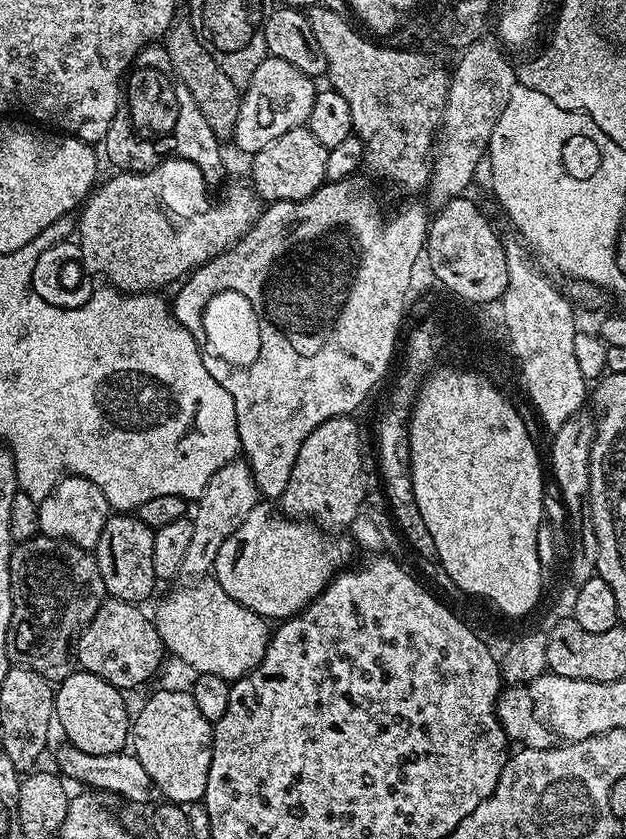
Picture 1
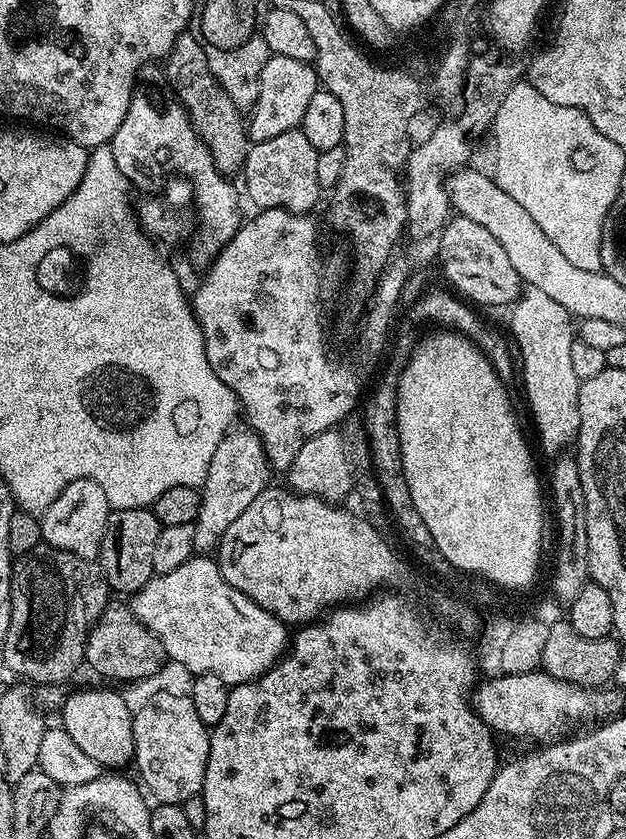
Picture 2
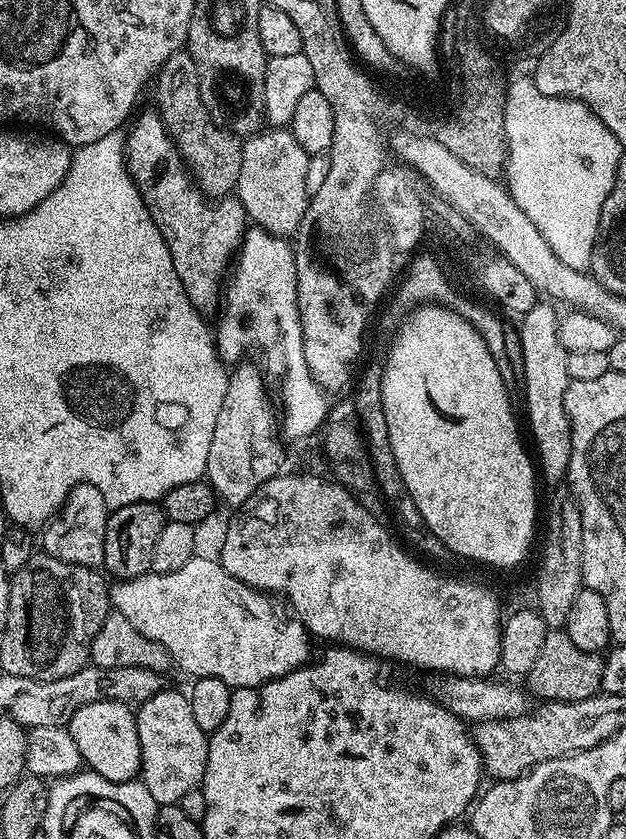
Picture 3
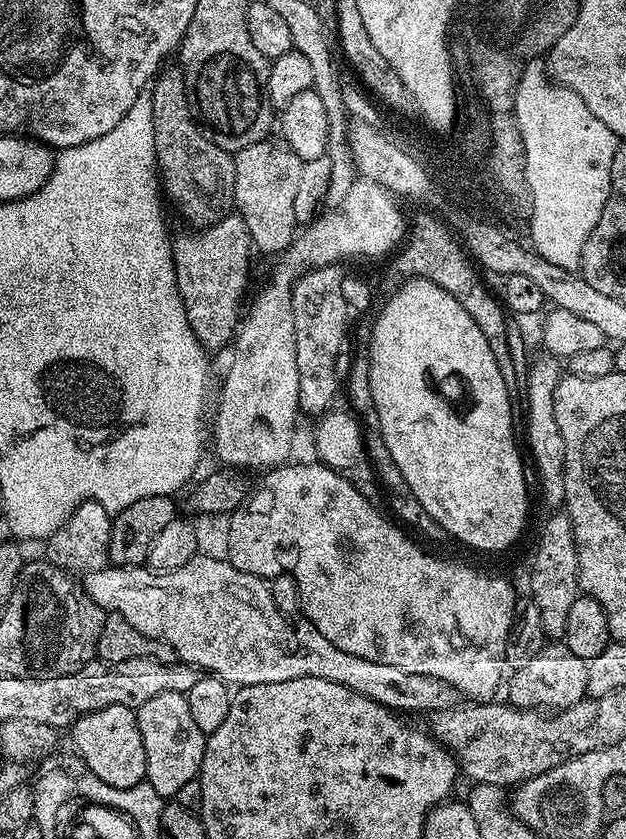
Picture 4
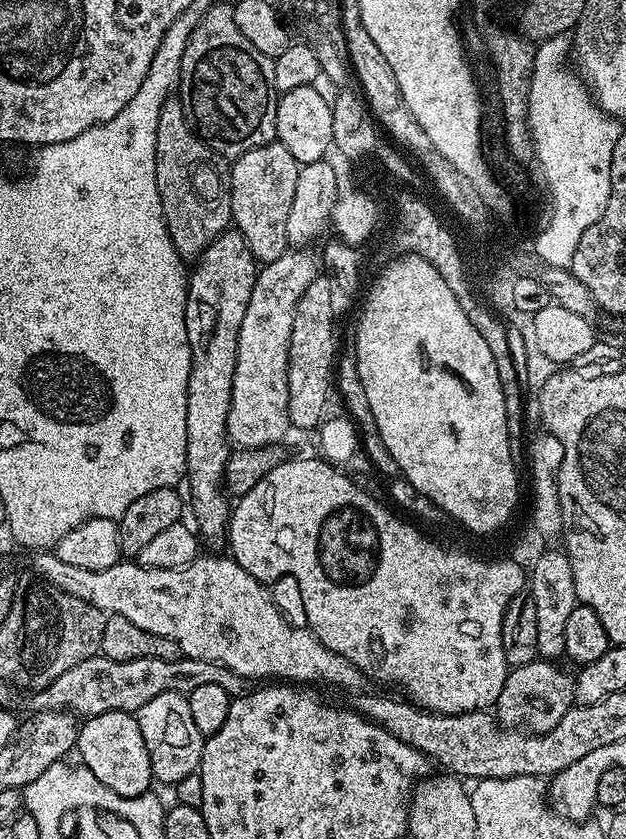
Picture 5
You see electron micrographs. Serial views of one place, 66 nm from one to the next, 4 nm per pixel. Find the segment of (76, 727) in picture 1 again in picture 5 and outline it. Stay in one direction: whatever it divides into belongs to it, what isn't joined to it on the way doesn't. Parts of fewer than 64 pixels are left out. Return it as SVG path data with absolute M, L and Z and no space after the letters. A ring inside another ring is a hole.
M107 712L87 717L79 725L75 751L80 752L79 763L88 768L102 786L110 786L114 794L142 796L149 791L148 787L153 787L150 754L142 742L142 730L138 730L138 722L131 712Z

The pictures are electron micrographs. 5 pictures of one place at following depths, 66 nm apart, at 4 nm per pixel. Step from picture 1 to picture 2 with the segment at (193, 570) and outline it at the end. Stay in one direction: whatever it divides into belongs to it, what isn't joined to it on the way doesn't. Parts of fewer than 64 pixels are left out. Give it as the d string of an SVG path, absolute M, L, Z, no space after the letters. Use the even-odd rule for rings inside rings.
M251 430L236 431L229 431L223 442L219 444L200 488L199 514L196 516L195 522L195 546L197 551L202 554L219 545L221 537L229 529L230 524L270 484L270 480L268 480L270 465L265 457L264 444L259 436Z

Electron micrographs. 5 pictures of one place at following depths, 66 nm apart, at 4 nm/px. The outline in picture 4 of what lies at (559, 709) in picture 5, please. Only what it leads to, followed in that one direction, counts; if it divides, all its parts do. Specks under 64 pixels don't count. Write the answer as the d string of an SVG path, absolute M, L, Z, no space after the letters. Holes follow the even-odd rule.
M563 642L545 643L544 649L534 654L526 666L515 669L506 684L507 703L525 710L559 710L569 708L588 696L586 680L588 661L578 658Z

